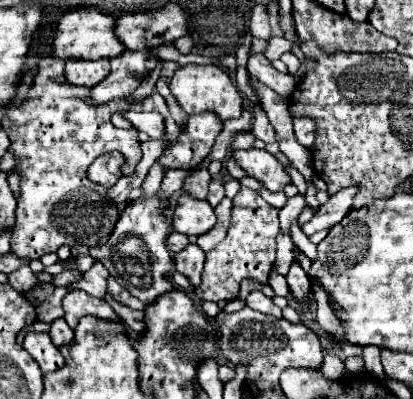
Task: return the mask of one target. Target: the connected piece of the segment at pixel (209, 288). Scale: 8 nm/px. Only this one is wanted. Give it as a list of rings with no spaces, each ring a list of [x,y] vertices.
[[[246,186],[240,188],[232,202],[234,210],[228,236],[216,246],[216,250],[210,250],[206,254],[202,282],[198,288],[194,288],[194,294],[200,300],[234,300],[238,296],[238,284],[242,280],[248,278],[264,284],[268,280],[268,264],[274,264],[276,260],[276,236],[280,232],[278,210],[272,208],[258,192]]]

